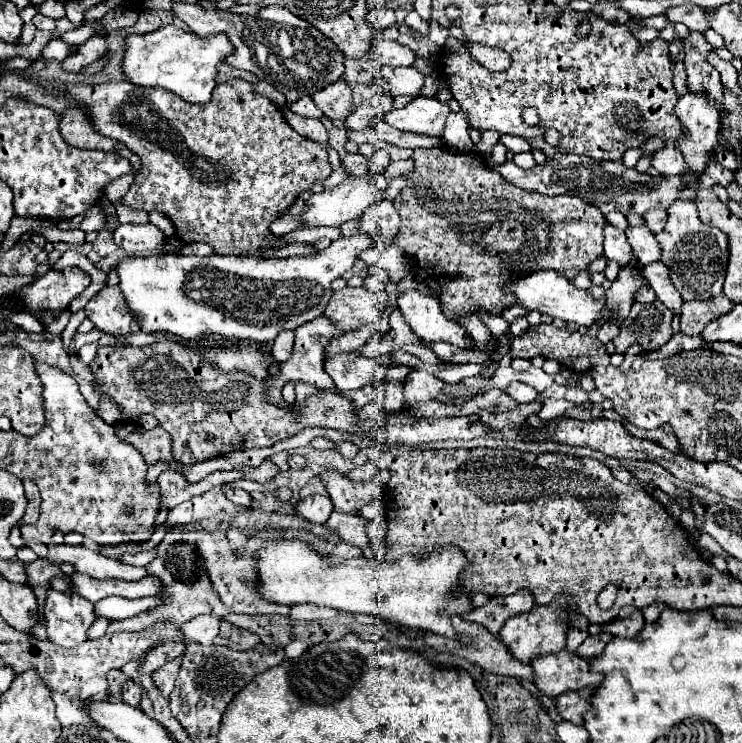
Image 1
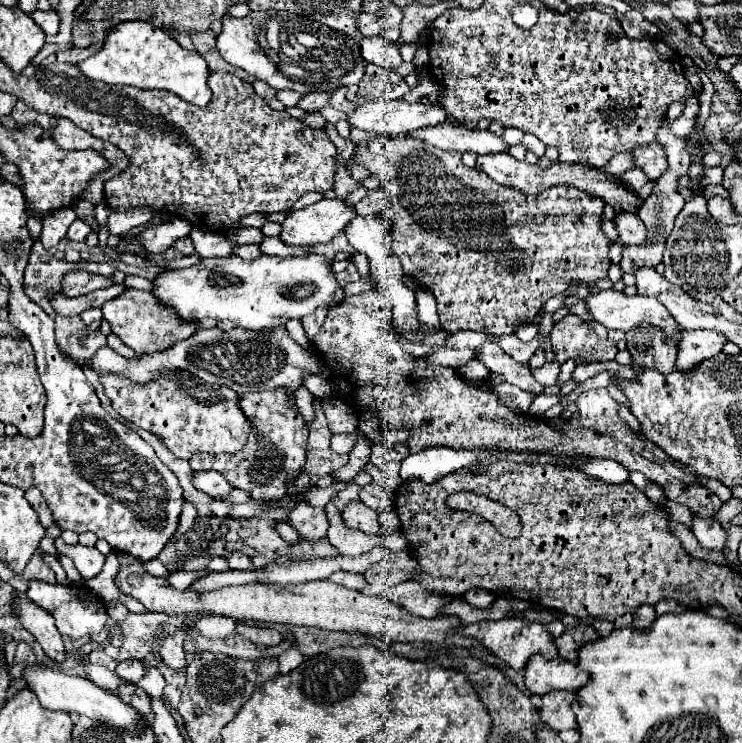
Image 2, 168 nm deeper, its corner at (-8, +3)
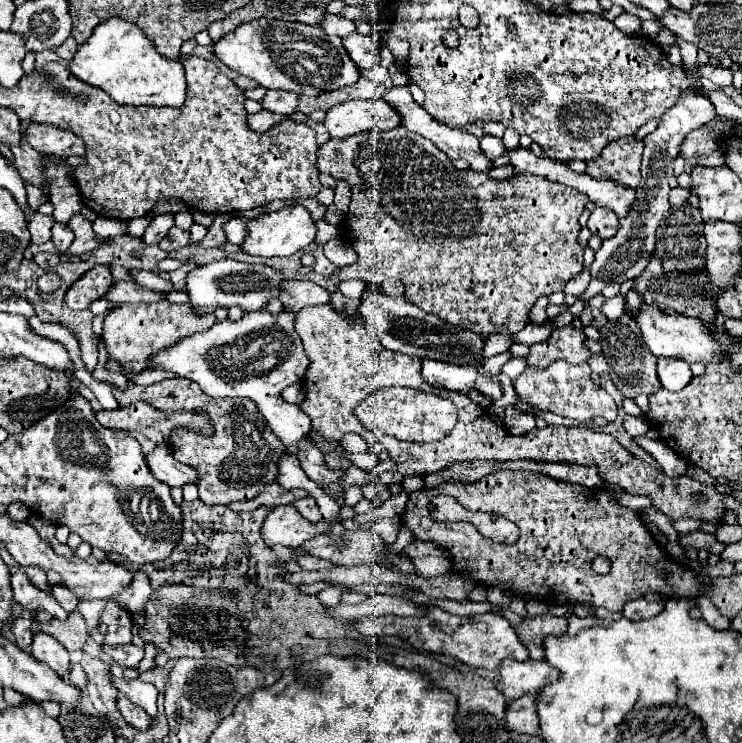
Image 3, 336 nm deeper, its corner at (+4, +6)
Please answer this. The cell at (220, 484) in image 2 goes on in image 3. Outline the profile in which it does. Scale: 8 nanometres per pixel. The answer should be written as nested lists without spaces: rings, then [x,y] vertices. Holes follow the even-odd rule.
[[[158,444],[150,454],[146,454],[146,466],[156,476],[156,480],[168,484],[168,486],[184,486],[188,482],[196,484],[196,472],[188,468],[186,464],[180,464],[174,460],[174,456],[164,450],[164,444]]]

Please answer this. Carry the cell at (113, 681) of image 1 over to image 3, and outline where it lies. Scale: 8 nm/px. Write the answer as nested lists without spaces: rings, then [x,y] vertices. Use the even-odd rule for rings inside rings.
[[[126,644],[126,646],[102,645],[102,650],[114,658],[116,664],[126,666],[126,668],[138,668],[138,662],[144,656],[144,648],[136,644]]]

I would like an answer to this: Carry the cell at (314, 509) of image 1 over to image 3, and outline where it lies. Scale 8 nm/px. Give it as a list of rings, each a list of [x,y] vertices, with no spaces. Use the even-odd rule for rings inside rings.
[[[290,504],[290,506],[276,506],[268,512],[260,536],[266,542],[266,546],[274,546],[274,544],[282,544],[288,548],[300,546],[306,540],[314,538],[316,534],[322,534],[324,530],[330,530],[338,536],[342,536],[345,528],[341,520],[338,522],[320,522],[320,524],[312,524],[308,520],[304,520],[304,516],[300,516],[300,512]]]

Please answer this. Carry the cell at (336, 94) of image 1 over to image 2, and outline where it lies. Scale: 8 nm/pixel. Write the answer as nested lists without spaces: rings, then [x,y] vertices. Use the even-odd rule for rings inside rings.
[[[308,93],[298,101],[298,107],[312,113],[312,111],[320,111],[328,101],[330,101],[330,93]]]

